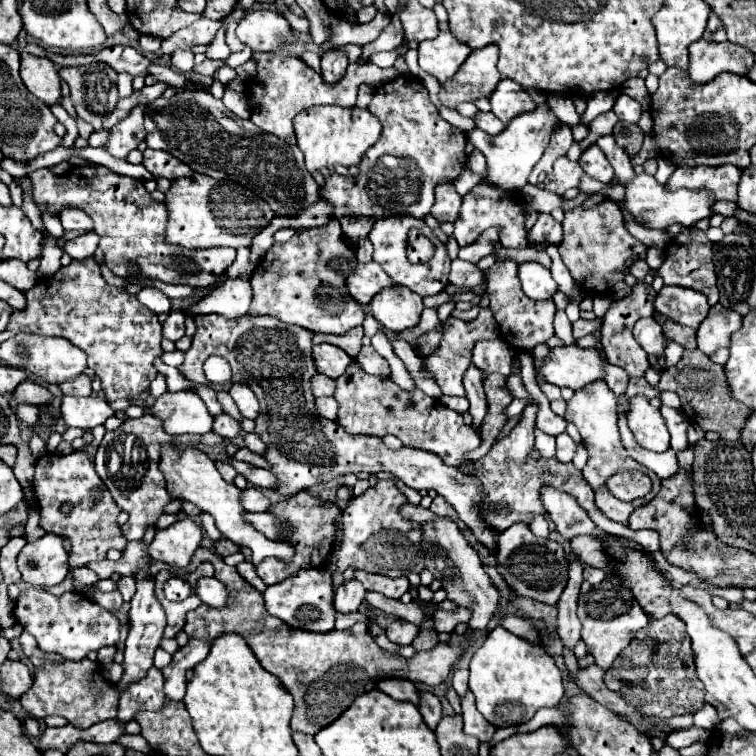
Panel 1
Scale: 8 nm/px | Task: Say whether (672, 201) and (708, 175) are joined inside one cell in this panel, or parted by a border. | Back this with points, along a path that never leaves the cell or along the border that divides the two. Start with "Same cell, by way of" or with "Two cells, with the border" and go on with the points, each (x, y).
Two cells, with the border (665, 185), (665, 189), (669, 191), (676, 191), (680, 188), (707, 189), (707, 191), (711, 191), (717, 200)

